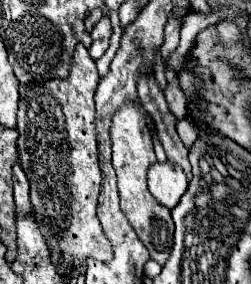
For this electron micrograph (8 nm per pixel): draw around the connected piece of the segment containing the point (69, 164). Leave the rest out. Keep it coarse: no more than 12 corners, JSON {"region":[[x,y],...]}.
{"region":[[68,79],[20,85],[18,153],[52,259],[112,259],[94,91]]}

